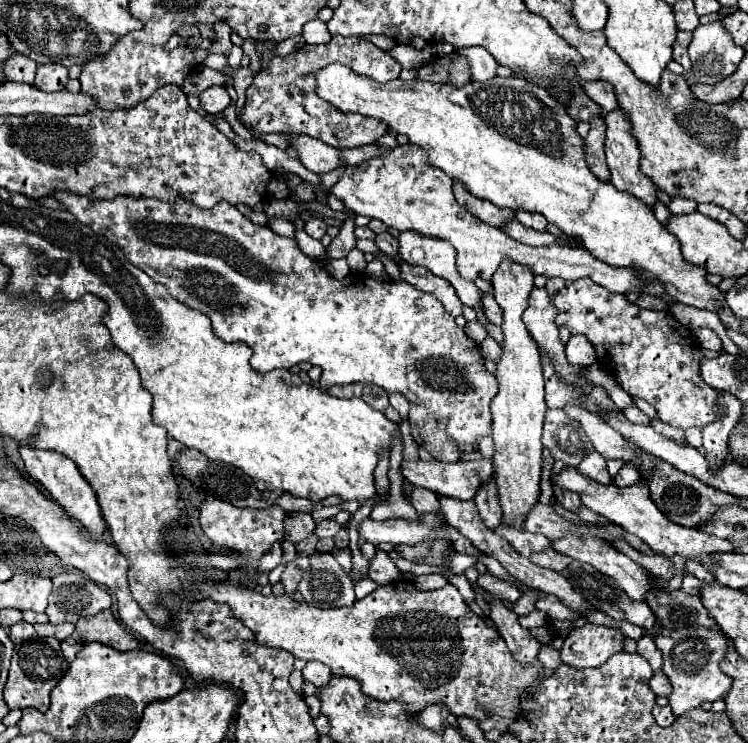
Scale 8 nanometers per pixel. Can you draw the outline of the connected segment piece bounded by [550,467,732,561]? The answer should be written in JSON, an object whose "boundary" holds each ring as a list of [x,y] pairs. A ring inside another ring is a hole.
{"boundary":[[[566,467],[564,471],[560,471],[558,475],[552,475],[550,481],[562,489],[574,491],[580,495],[582,503],[592,509],[598,515],[604,515],[606,519],[610,519],[612,523],[620,525],[622,529],[626,529],[628,533],[636,535],[638,539],[642,539],[650,549],[654,549],[656,553],[664,555],[664,557],[674,557],[674,555],[682,555],[686,559],[696,559],[696,561],[708,561],[714,553],[732,553],[732,545],[726,539],[720,539],[716,535],[708,535],[702,533],[698,529],[688,529],[682,525],[672,523],[664,513],[660,513],[660,509],[652,503],[650,499],[650,491],[648,485],[644,481],[638,481],[636,485],[630,487],[616,487],[614,483],[610,485],[602,485],[596,483],[594,479],[578,473],[576,467]]]}

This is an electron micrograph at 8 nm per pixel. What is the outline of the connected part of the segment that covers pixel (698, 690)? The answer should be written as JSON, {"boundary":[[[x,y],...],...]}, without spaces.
{"boundary":[[[684,627],[676,631],[660,631],[660,635],[654,639],[656,647],[664,655],[664,665],[662,671],[668,675],[672,683],[672,693],[668,697],[670,707],[674,715],[682,715],[688,709],[700,707],[704,701],[716,701],[722,699],[728,689],[732,679],[720,671],[720,661],[726,655],[726,635],[720,631],[712,631],[706,627]]]}

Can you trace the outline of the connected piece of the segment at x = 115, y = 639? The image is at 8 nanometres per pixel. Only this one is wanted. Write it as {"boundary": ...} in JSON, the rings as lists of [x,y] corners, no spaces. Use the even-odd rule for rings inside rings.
{"boundary":[[[110,609],[100,611],[94,617],[78,619],[76,631],[70,639],[62,641],[62,655],[66,661],[74,661],[76,653],[88,643],[104,643],[116,651],[132,651],[138,647],[138,639],[130,635],[112,615]]]}

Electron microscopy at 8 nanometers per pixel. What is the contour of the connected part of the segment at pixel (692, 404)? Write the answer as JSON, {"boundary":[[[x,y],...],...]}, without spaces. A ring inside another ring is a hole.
{"boundary":[[[548,279],[546,289],[558,309],[558,315],[554,319],[556,325],[566,327],[572,335],[584,335],[594,345],[598,363],[612,377],[618,379],[624,391],[628,391],[632,397],[640,397],[648,401],[658,411],[660,421],[676,429],[688,429],[688,427],[704,429],[706,425],[722,417],[718,405],[718,391],[708,387],[700,377],[700,361],[704,359],[704,355],[700,347],[694,347],[696,339],[692,337],[688,327],[680,325],[680,321],[670,311],[640,309],[638,305],[628,303],[624,295],[604,289],[598,283],[592,283],[592,279],[578,279],[578,281]]]}

